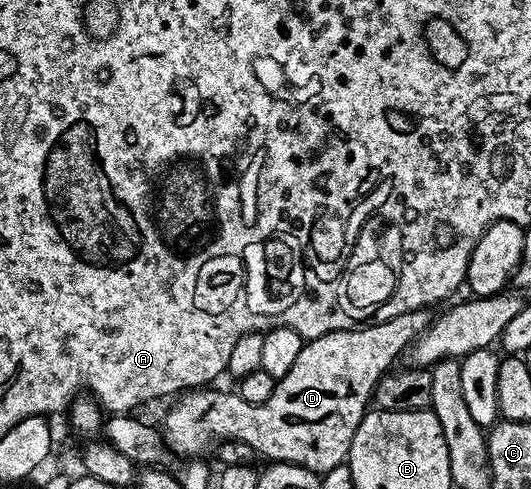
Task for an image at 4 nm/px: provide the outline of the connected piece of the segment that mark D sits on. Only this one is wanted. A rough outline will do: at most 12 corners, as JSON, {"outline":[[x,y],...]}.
{"outline":[[425,309],[308,340],[265,403],[186,390],[172,454],[246,443],[318,473],[349,458]]}

